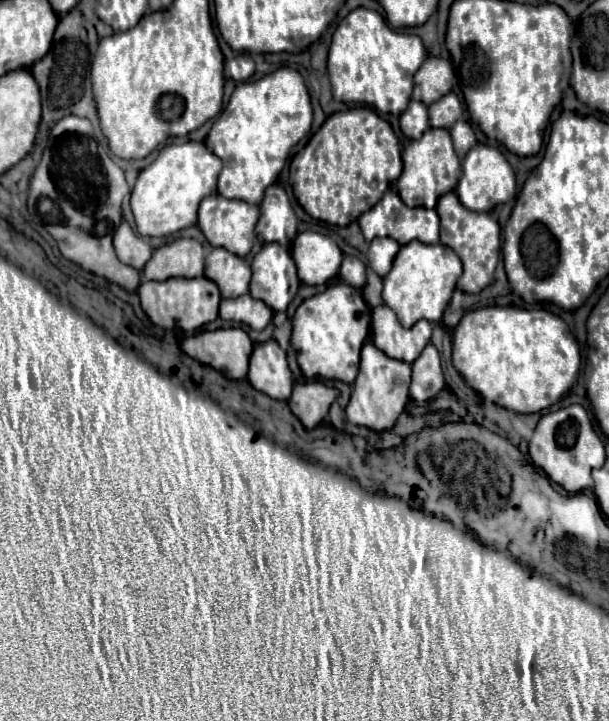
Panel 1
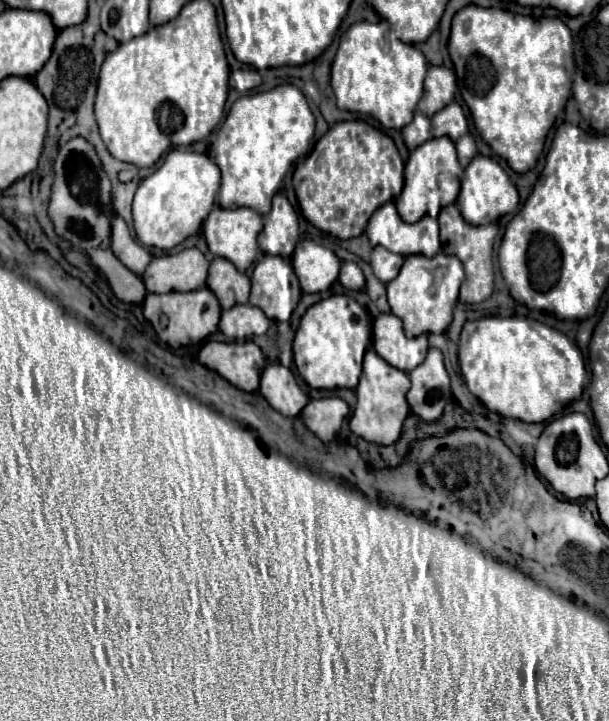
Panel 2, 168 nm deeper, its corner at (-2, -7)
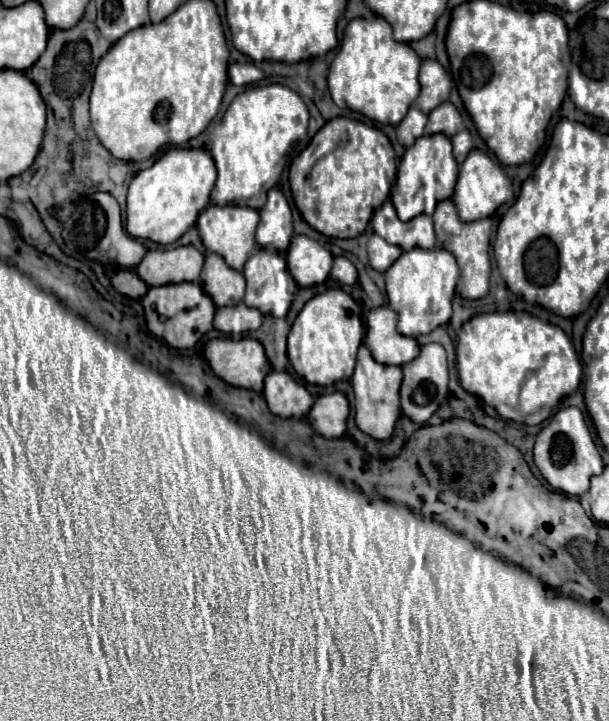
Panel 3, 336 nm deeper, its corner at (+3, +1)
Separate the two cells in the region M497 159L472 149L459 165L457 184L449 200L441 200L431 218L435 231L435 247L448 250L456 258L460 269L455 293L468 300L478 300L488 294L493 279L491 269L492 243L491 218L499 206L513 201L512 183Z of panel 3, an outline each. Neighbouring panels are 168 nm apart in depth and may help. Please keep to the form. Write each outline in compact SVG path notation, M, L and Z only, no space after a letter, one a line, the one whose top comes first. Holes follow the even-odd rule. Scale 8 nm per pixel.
M478 149L468 153L467 159L459 165L457 184L451 196L460 220L472 222L492 217L499 206L514 200L512 183L502 169L501 163L492 154Z
M451 199L441 200L431 216L435 231L435 247L448 250L456 258L460 269L455 293L468 300L478 300L488 294L493 279L491 269L492 243L491 218L463 222L457 214L456 205Z

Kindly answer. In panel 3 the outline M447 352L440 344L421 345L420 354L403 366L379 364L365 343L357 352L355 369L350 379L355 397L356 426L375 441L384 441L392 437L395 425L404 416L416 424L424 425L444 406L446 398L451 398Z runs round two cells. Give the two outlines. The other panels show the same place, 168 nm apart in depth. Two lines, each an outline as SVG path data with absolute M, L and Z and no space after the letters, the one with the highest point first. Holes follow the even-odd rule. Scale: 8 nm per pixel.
M365 343L357 352L355 369L350 379L355 397L356 426L375 441L384 441L392 437L395 425L403 417L401 413L400 390L403 382L403 371L400 366L379 364Z
M428 343L421 345L420 354L411 362L401 366L403 382L400 390L402 416L410 418L416 424L424 425L444 406L446 398L451 398L449 385L449 368L447 352L440 344Z

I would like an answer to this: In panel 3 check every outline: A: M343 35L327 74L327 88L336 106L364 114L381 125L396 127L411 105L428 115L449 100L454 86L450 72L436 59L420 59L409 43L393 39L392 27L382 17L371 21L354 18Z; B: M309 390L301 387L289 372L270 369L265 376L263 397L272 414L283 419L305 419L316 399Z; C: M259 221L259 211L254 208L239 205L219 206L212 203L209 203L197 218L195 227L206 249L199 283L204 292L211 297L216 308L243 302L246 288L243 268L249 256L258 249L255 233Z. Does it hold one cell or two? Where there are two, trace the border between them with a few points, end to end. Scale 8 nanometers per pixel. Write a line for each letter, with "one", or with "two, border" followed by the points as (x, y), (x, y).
A: two, border (422, 59), (418, 71), (420, 89), (413, 104)
B: one
C: two, border (206, 252), (209, 250), (217, 253), (231, 267), (242, 271)

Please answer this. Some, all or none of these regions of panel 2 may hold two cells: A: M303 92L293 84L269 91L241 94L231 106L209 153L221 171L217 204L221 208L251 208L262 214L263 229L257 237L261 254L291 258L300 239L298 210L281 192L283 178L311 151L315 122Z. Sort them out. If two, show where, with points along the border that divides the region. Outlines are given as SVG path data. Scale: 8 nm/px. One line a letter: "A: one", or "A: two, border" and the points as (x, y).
A: two, border (280, 192), (271, 199), (269, 211), (262, 215)

